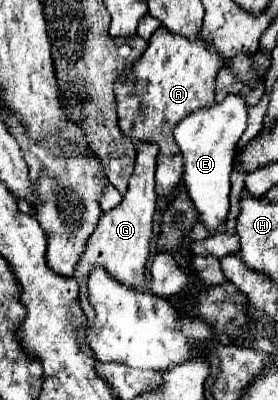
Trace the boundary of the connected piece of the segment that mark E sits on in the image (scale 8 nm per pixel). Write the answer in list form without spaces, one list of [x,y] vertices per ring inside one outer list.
[[[226,97],[222,103],[214,103],[200,113],[188,115],[174,129],[174,141],[184,157],[184,191],[188,193],[200,223],[208,231],[214,231],[226,221],[230,211],[230,173],[234,169],[236,143],[246,131],[246,103],[242,97]]]

